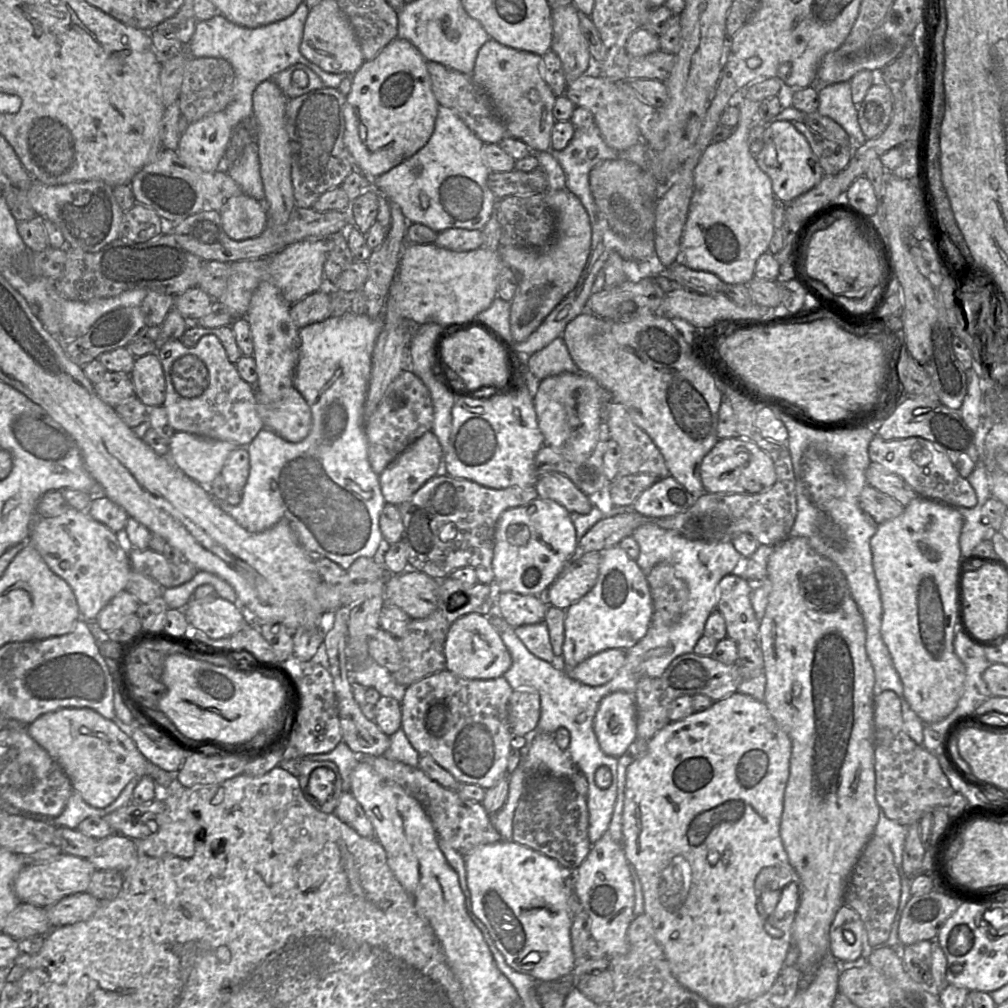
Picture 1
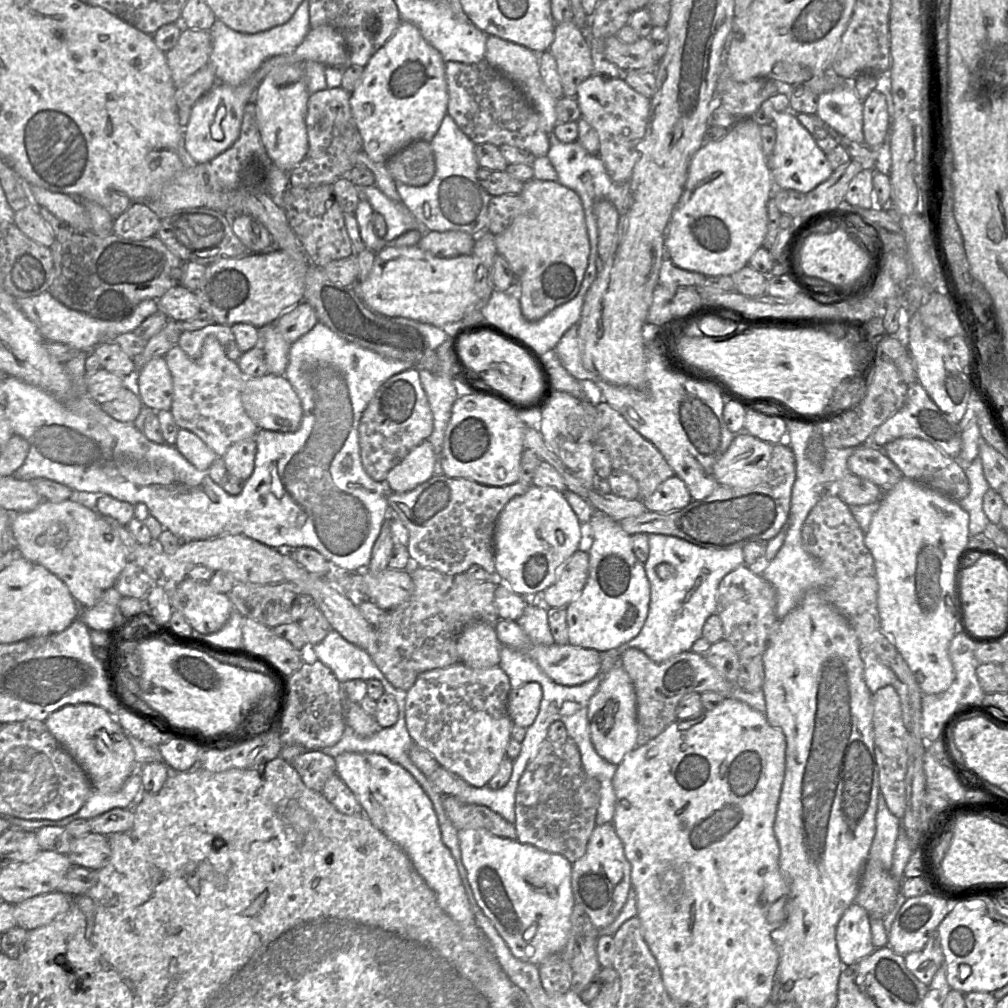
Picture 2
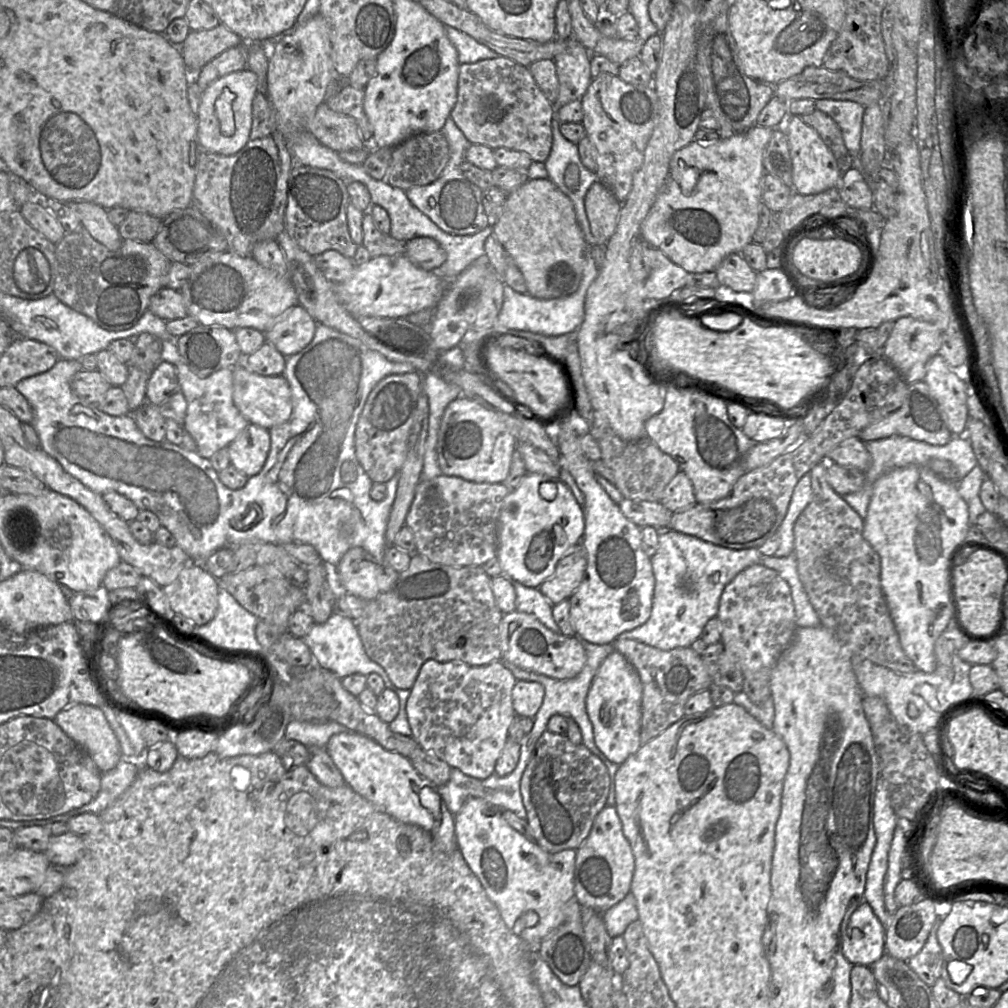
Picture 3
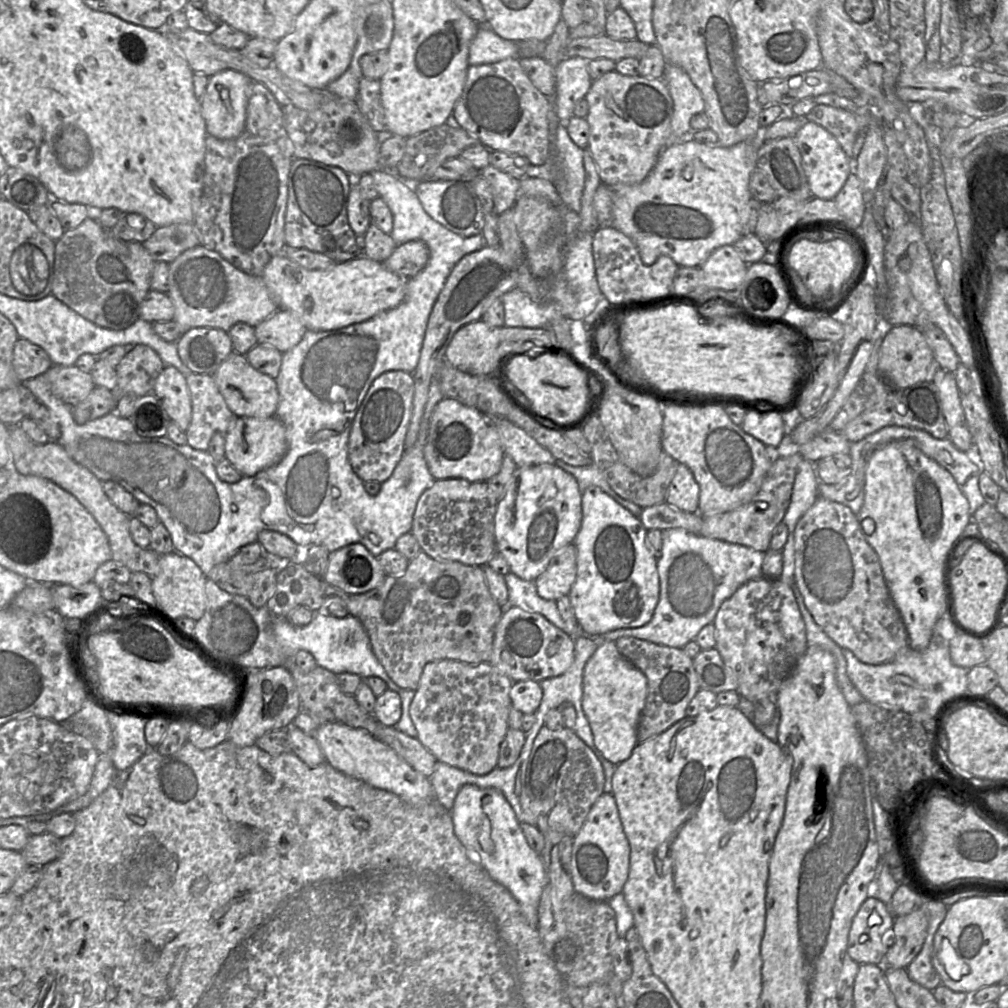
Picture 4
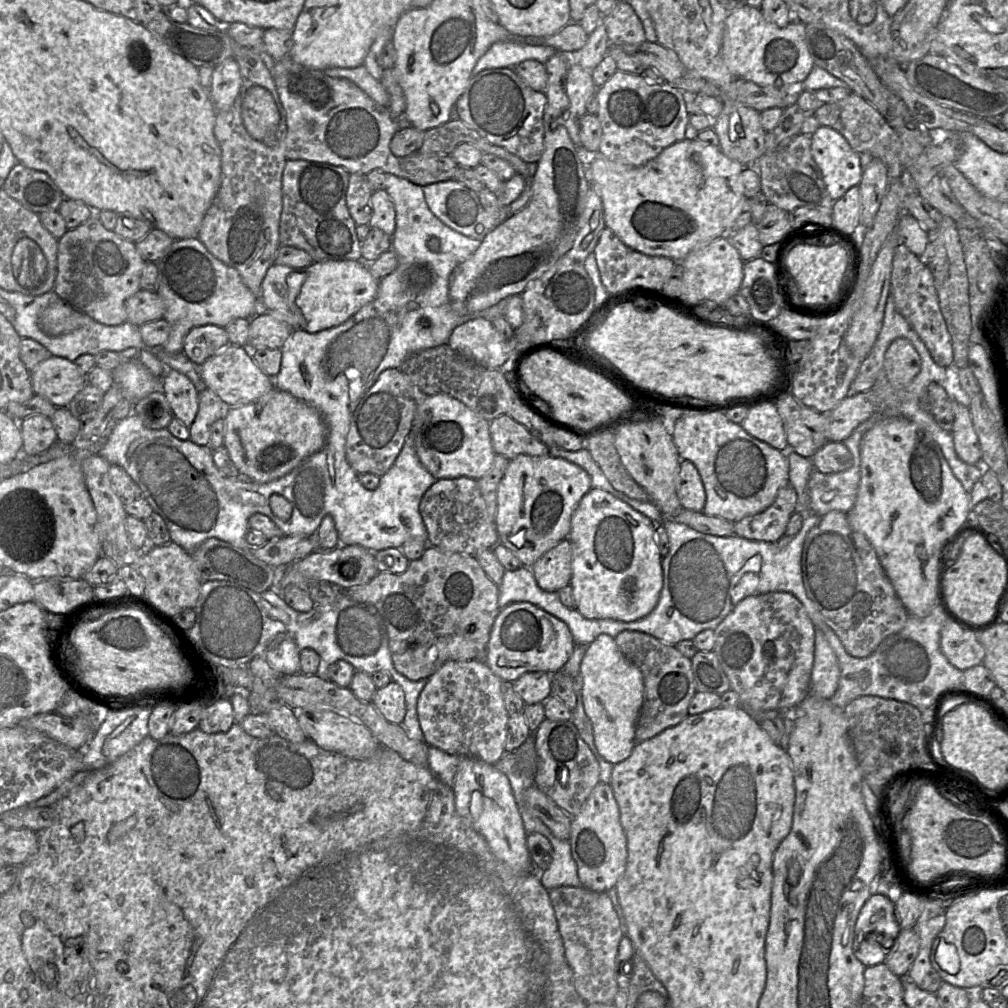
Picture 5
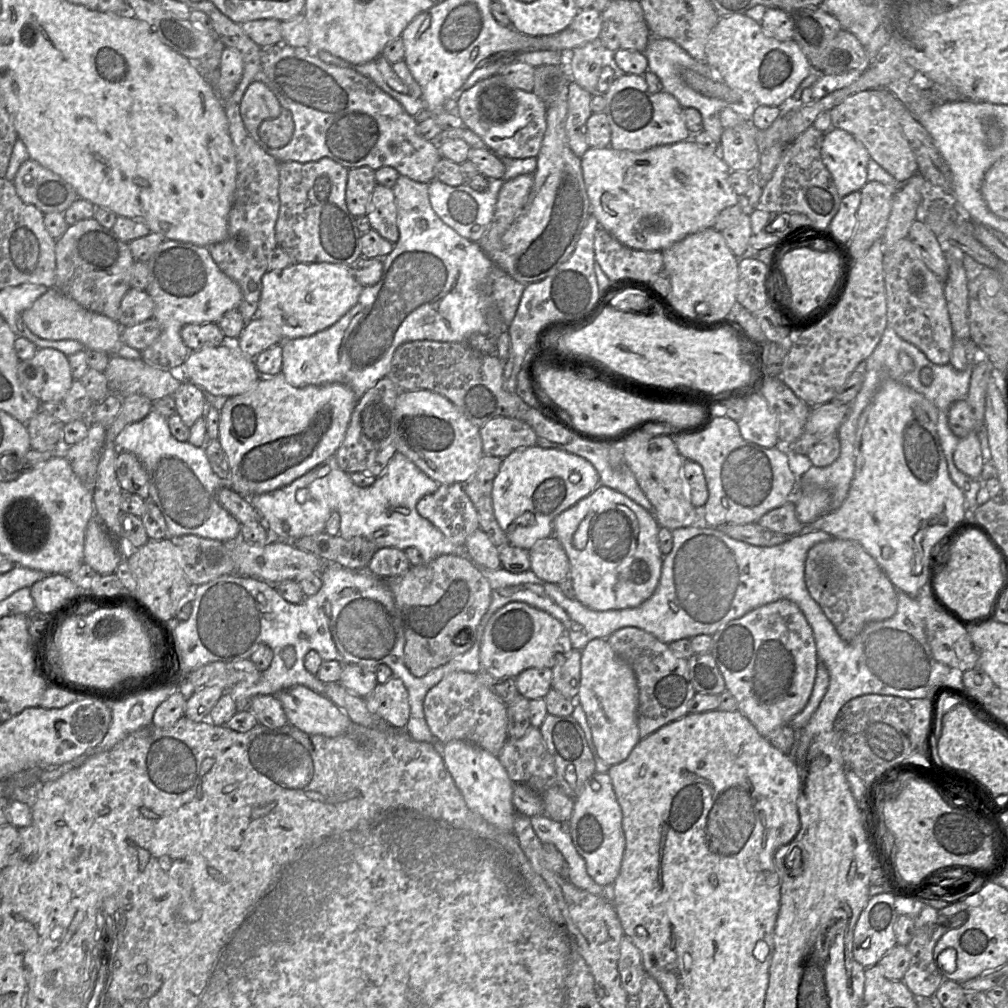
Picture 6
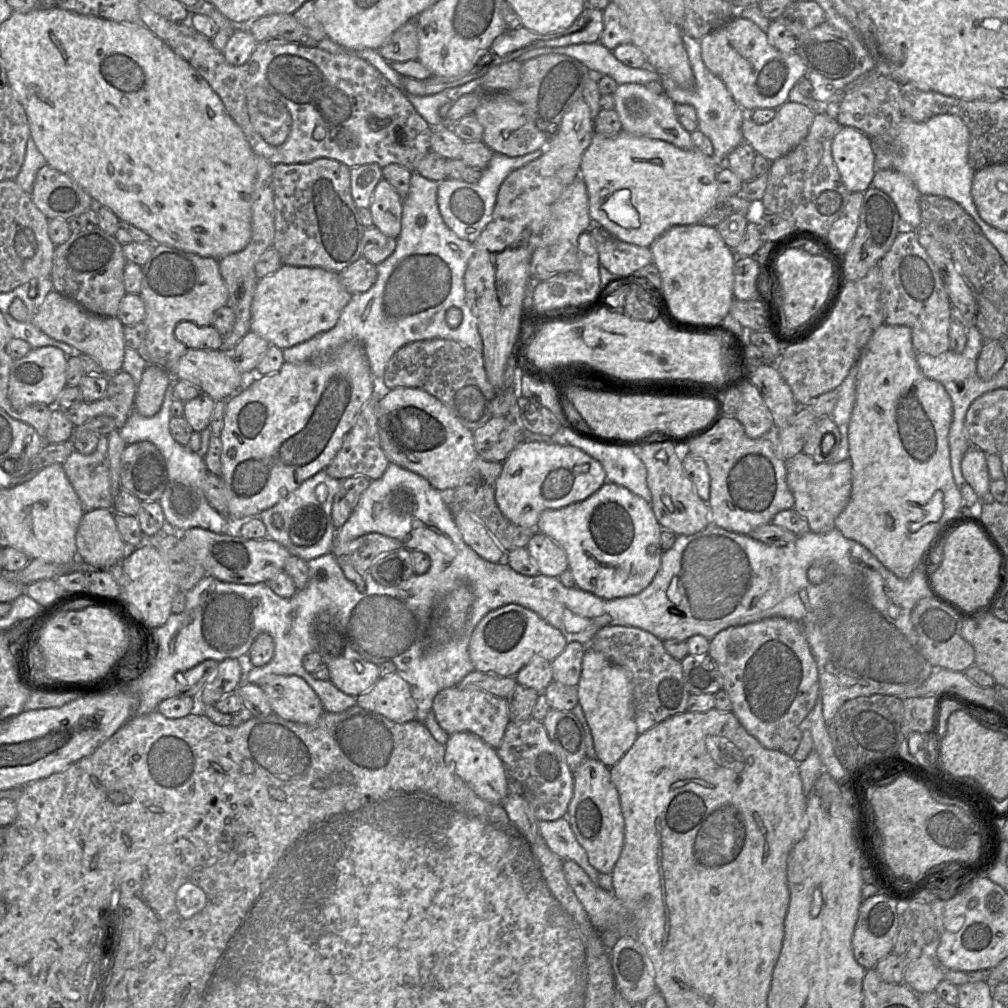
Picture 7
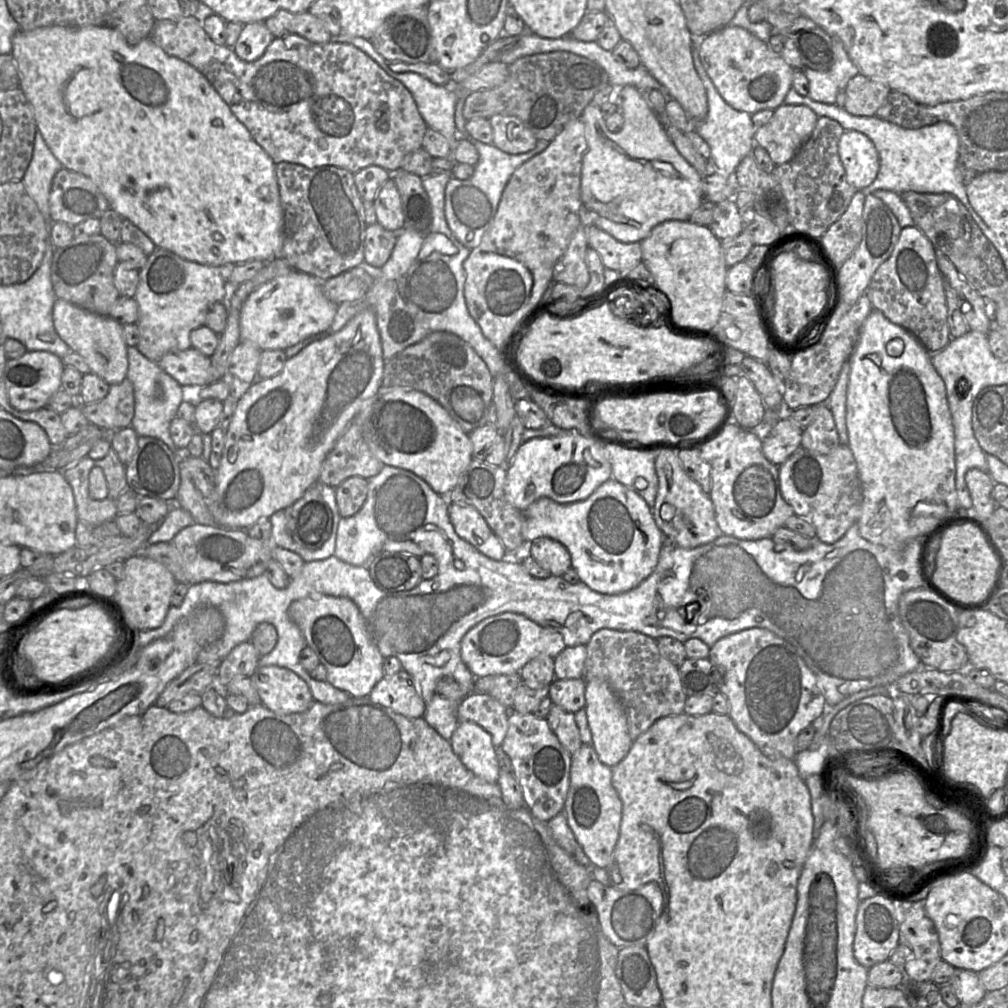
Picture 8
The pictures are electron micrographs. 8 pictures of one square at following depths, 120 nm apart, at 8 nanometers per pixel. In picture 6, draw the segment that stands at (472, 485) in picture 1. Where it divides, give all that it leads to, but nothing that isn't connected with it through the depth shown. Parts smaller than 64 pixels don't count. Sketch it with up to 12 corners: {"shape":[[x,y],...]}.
{"shape":[[441,484],[416,509],[465,546],[480,525],[463,484]]}

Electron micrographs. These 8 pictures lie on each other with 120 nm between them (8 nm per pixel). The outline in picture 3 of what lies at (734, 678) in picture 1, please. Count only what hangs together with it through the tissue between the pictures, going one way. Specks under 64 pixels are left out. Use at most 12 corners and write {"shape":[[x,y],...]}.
{"shape":[[613,645],[643,685],[642,745],[713,685],[691,647]]}

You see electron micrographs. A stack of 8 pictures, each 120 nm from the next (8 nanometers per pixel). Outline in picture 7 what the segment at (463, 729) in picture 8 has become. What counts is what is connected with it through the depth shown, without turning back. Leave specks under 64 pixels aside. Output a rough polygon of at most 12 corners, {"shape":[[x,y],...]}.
{"shape":[[470,732],[445,744],[445,761],[481,798],[502,804],[506,768]]}

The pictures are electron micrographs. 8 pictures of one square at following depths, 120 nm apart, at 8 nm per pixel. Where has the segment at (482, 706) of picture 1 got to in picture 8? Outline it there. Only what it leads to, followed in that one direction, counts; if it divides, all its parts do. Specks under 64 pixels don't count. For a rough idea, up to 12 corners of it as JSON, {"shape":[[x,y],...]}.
{"shape":[[471,692],[457,706],[501,747],[509,709],[485,693]]}

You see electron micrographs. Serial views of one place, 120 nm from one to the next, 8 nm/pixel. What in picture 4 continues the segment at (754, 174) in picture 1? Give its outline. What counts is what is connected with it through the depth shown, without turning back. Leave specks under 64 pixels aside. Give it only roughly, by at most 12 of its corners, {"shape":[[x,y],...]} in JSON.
{"shape":[[787,113],[730,147],[692,135],[612,221],[642,262],[701,266],[744,236],[758,151],[807,120]]}

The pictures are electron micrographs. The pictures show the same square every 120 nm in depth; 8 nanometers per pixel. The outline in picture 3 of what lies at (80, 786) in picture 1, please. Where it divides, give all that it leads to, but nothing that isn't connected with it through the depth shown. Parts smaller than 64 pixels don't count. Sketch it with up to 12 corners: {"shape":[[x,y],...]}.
{"shape":[[69,706],[53,720],[102,773],[122,760],[100,708]]}

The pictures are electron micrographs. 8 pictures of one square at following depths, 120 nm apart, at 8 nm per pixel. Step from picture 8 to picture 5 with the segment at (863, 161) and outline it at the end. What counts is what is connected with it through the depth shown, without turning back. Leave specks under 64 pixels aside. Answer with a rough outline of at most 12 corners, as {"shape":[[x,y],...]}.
{"shape":[[821,125],[811,153],[834,201],[860,184],[860,154]]}

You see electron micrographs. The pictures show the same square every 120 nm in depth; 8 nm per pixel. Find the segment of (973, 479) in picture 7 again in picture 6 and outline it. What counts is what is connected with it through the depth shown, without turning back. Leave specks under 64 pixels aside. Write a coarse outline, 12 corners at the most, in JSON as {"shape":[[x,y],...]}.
{"shape":[[975,432],[959,439],[953,461],[965,475],[980,478],[984,458]]}

